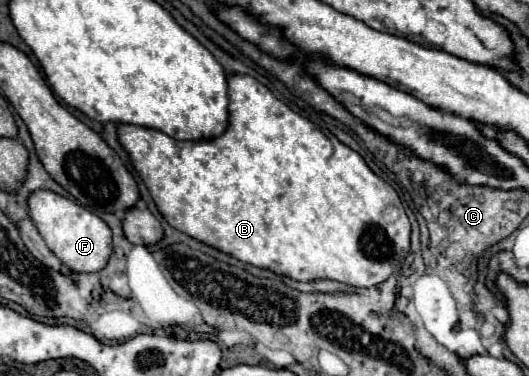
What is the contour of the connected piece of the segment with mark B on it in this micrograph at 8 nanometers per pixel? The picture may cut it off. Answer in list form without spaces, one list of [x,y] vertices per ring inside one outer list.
[[[229,75],[227,81],[229,81],[229,127],[217,139],[175,141],[155,129],[145,129],[145,127],[137,127],[137,125],[119,125],[119,141],[125,147],[125,151],[131,155],[131,161],[133,161],[137,173],[149,187],[149,193],[151,193],[153,201],[157,203],[159,211],[163,213],[163,217],[167,219],[167,223],[171,227],[175,227],[177,231],[181,231],[209,247],[215,247],[243,263],[249,263],[259,269],[271,269],[279,275],[287,275],[293,281],[331,279],[331,281],[339,281],[339,283],[345,283],[351,287],[375,287],[375,285],[387,281],[393,273],[397,273],[403,267],[405,257],[411,249],[411,221],[409,221],[395,189],[389,183],[385,183],[381,177],[377,177],[367,167],[367,163],[363,161],[363,157],[359,153],[355,153],[353,149],[343,145],[329,131],[319,131],[309,119],[291,111],[283,101],[279,101],[257,79],[253,79],[249,75]]]

